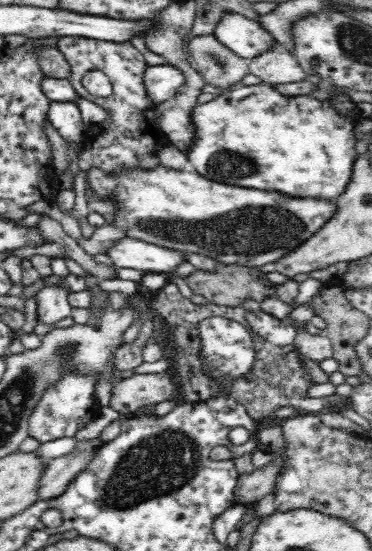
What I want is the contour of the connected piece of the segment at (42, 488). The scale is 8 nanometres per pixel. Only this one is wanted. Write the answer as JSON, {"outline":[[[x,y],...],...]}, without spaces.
{"outline":[[[98,438],[76,442],[71,453],[47,460],[38,484],[38,500],[46,501],[64,494],[68,484],[85,470],[87,463],[103,443]]]}

